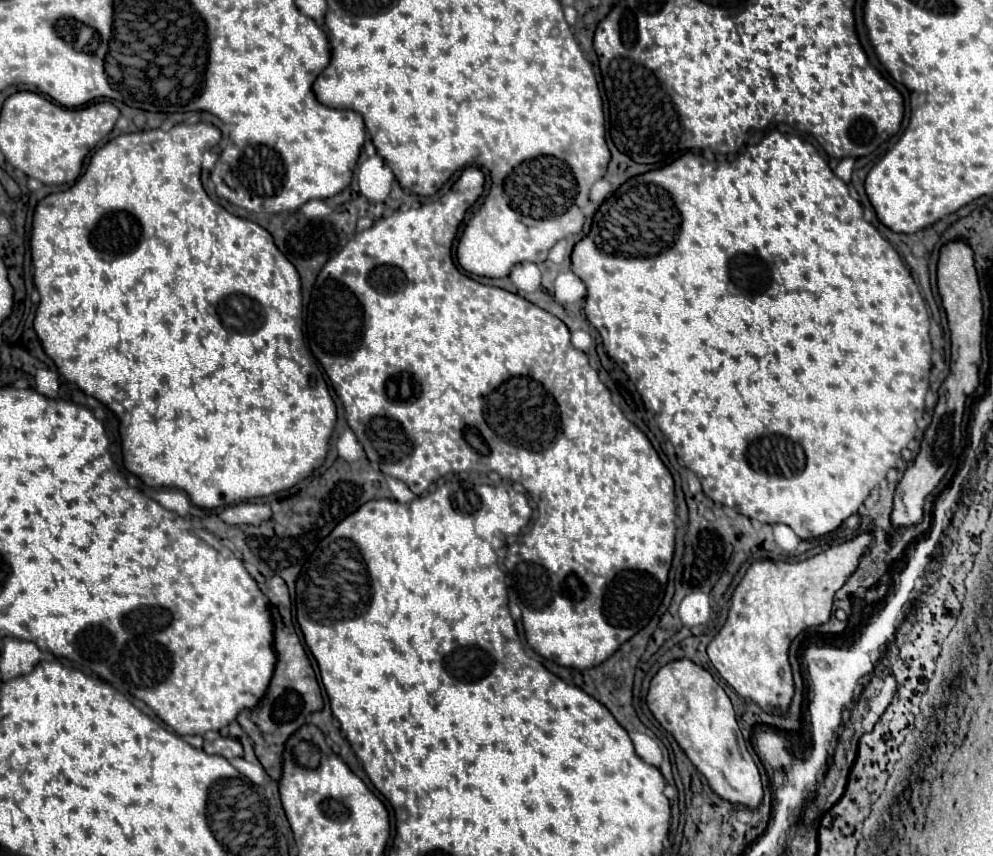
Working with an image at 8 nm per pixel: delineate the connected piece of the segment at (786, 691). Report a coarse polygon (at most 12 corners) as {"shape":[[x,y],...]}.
{"shape":[[871,533],[761,561],[707,645],[737,695],[787,713],[789,645],[829,619]]}

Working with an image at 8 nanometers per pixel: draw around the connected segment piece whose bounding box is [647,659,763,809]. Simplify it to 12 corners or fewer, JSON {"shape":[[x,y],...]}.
{"shape":[[689,659],[653,677],[647,705],[717,797],[757,809],[733,705]]}

